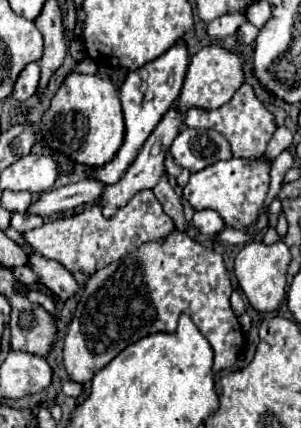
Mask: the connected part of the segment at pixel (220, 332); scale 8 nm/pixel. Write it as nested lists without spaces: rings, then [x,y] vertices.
[[[174,231],[170,237],[164,239],[164,243],[146,243],[138,251],[126,255],[120,261],[110,263],[88,279],[64,341],[64,369],[70,381],[86,383],[102,367],[106,367],[122,349],[126,349],[130,343],[136,343],[140,337],[146,337],[156,331],[176,331],[180,313],[188,313],[194,325],[210,341],[214,349],[214,373],[228,369],[236,363],[238,353],[244,345],[244,333],[238,323],[238,317],[230,307],[230,295],[232,283],[220,253],[196,243],[180,231]]]

